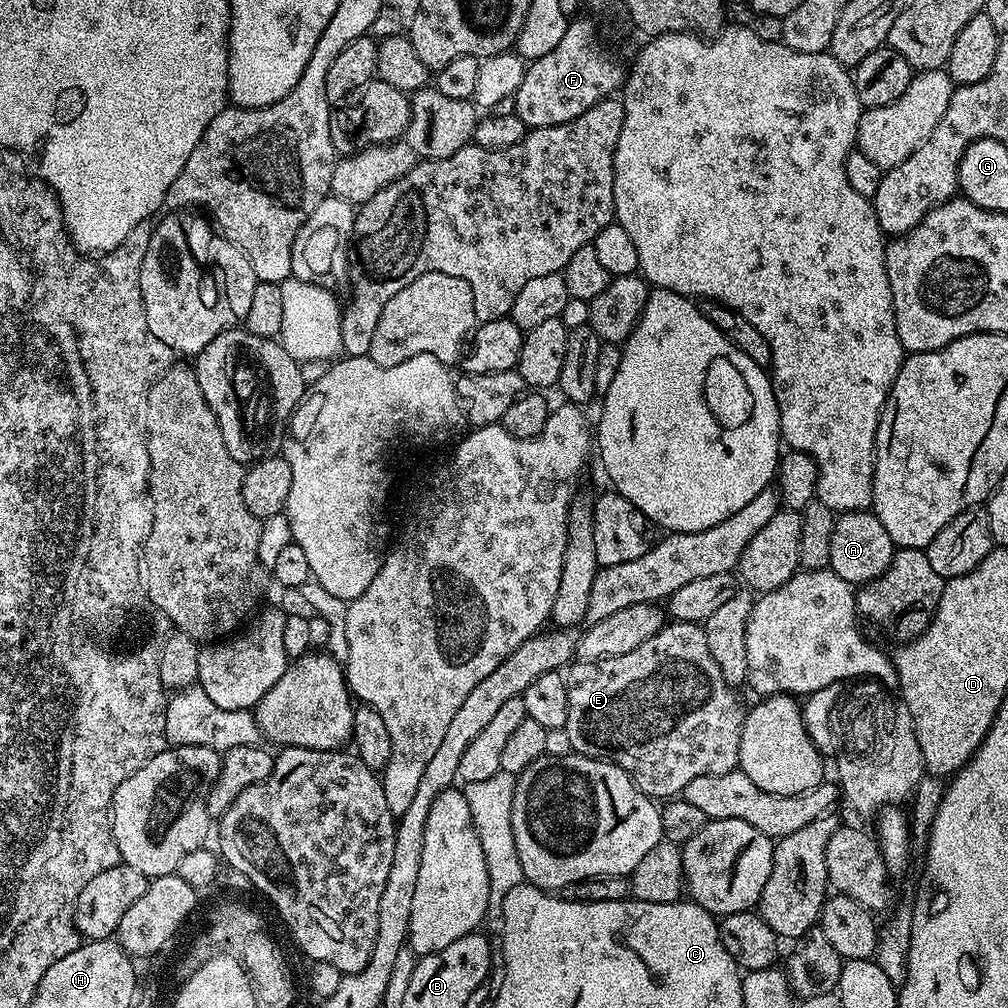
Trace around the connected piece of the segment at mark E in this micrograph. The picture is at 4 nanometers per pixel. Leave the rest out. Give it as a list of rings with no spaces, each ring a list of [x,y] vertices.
[[[668,622],[654,638],[646,638],[646,642],[642,642],[638,650],[630,650],[630,654],[596,662],[576,660],[567,669],[568,713],[563,728],[570,734],[573,753],[611,760],[626,770],[632,781],[650,797],[676,798],[683,793],[686,782],[702,774],[737,771],[746,704],[736,700],[736,692],[710,654],[703,627]]]

